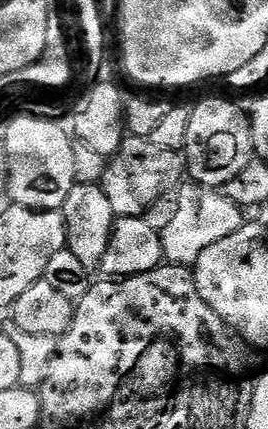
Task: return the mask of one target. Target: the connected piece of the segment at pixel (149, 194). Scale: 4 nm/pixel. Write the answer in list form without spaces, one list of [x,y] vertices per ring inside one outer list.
[[[127,136],[116,154],[110,155],[101,185],[119,218],[142,218],[157,200],[172,193],[183,174],[185,178],[185,158],[180,151],[157,148],[150,138]]]

